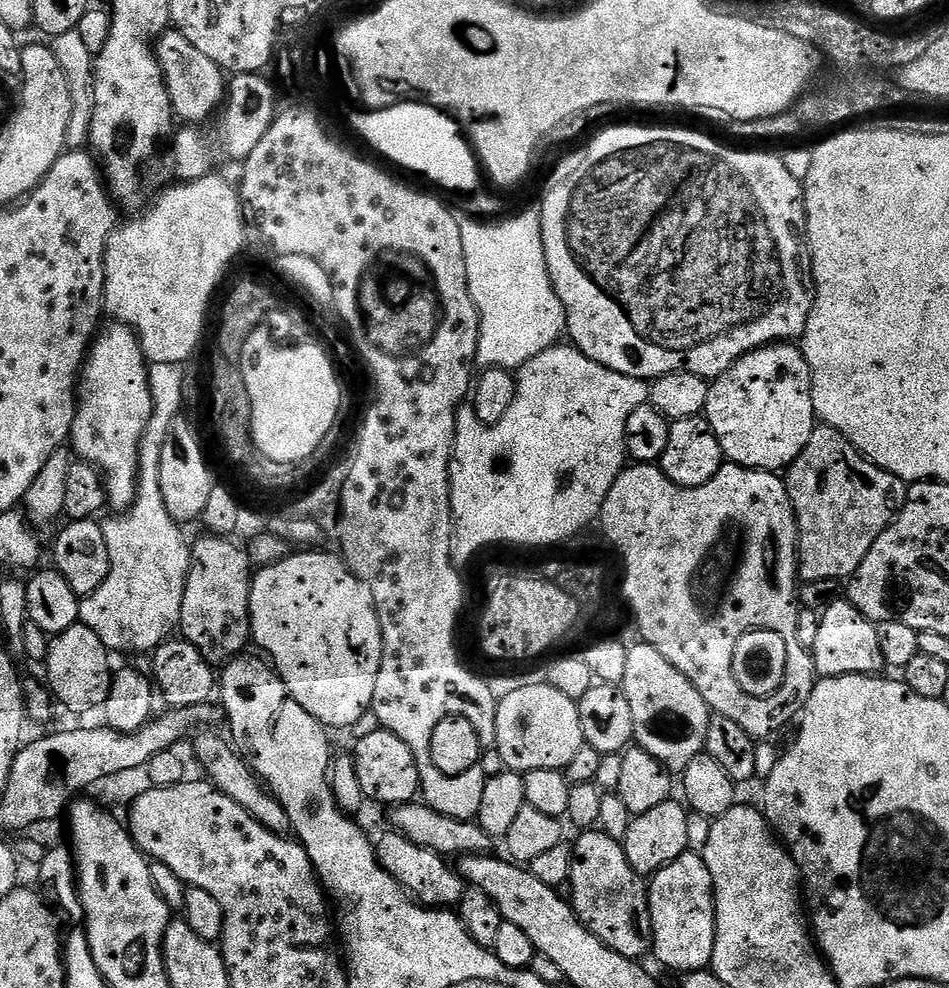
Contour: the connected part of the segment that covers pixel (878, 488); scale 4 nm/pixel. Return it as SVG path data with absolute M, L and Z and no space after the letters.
M820 424L810 434L810 442L806 442L802 454L798 454L796 461L786 469L786 483L800 531L798 576L803 582L844 582L851 578L858 566L862 566L862 558L870 554L870 546L874 546L882 530L891 526L896 513L904 507L909 490L905 481L870 462L846 437L828 424Z

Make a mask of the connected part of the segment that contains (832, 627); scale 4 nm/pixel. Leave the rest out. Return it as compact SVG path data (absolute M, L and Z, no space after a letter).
M837 598L823 609L818 638L811 648L817 673L826 676L871 676L885 671L882 650L878 647L876 625L866 619L847 599Z

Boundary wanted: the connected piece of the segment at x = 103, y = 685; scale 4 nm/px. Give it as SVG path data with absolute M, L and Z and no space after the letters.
M77 622L65 632L57 632L48 646L48 680L55 699L76 712L88 712L91 708L107 705L114 667L108 661L110 652L105 648L98 634L84 623Z

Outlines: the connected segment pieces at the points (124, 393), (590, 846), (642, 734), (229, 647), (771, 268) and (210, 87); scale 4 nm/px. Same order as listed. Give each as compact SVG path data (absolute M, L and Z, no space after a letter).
M112 322L106 328L95 337L82 365L70 444L76 447L81 461L103 473L108 504L121 513L136 500L140 439L152 417L152 386L148 383L149 365L140 349L140 337L129 325L119 322Z
M584 830L579 833L580 837L577 838L576 844L571 845L572 850L572 869L568 875L568 884L572 888L572 896L570 895L571 907L576 909L576 917L582 921L590 930L590 934L594 934L599 938L607 948L614 950L617 956L625 956L630 958L633 962L639 961L640 956L649 955L652 952L652 923L650 922L650 902L648 901L648 884L645 877L639 876L634 870L634 866L630 866L630 858L626 858L626 850L624 849L621 841L610 838L610 834L601 832L599 830Z
M643 642L633 643L628 649L622 691L626 702L630 702L635 743L646 750L646 754L661 760L669 772L683 773L690 758L704 751L706 726L710 726L713 715L702 694L694 690L686 674L674 670L674 666L654 650L654 646Z
M204 534L200 541L191 545L193 566L188 572L186 594L182 598L182 610L179 631L183 639L188 640L207 658L209 662L227 662L243 653L252 640L252 623L250 622L250 590L254 565L243 547L235 544L235 539Z
M620 124L617 128L598 133L589 144L566 153L557 162L556 169L544 184L544 197L540 200L538 211L544 267L552 291L564 309L567 339L572 339L569 340L571 347L586 354L586 358L618 374L645 382L681 370L715 378L755 348L777 342L792 342L804 335L813 297L806 279L805 265L804 268L800 265L802 237L808 227L804 213L804 185L786 170L779 155L739 152L736 148L719 144L704 132L691 132L688 128L639 128L636 124Z
M169 30L163 33L155 41L154 51L164 71L164 81L172 99L172 111L179 119L181 116L184 122L200 122L196 120L206 119L212 111L215 113L225 103L224 69L210 62L210 58L206 58L206 54L202 54L202 50L193 46L181 32Z

